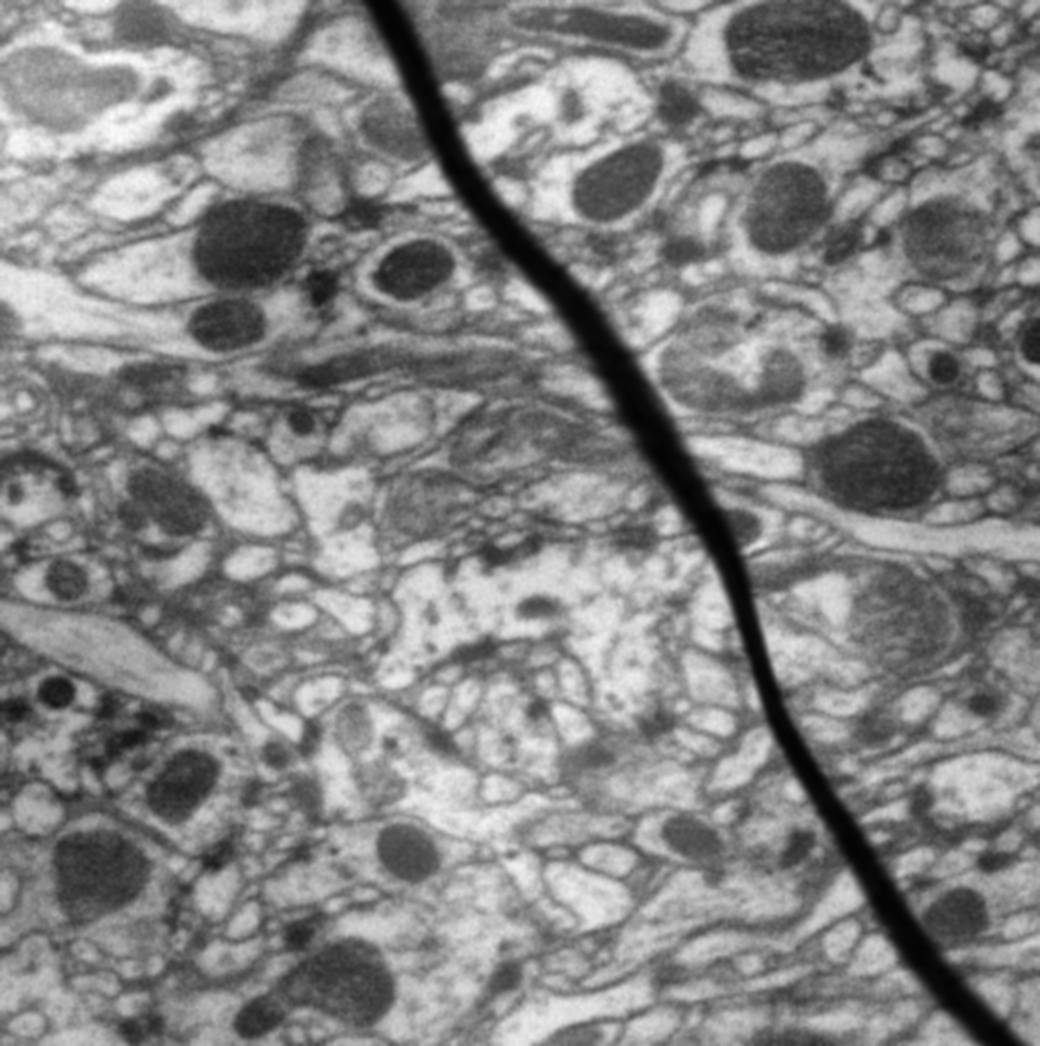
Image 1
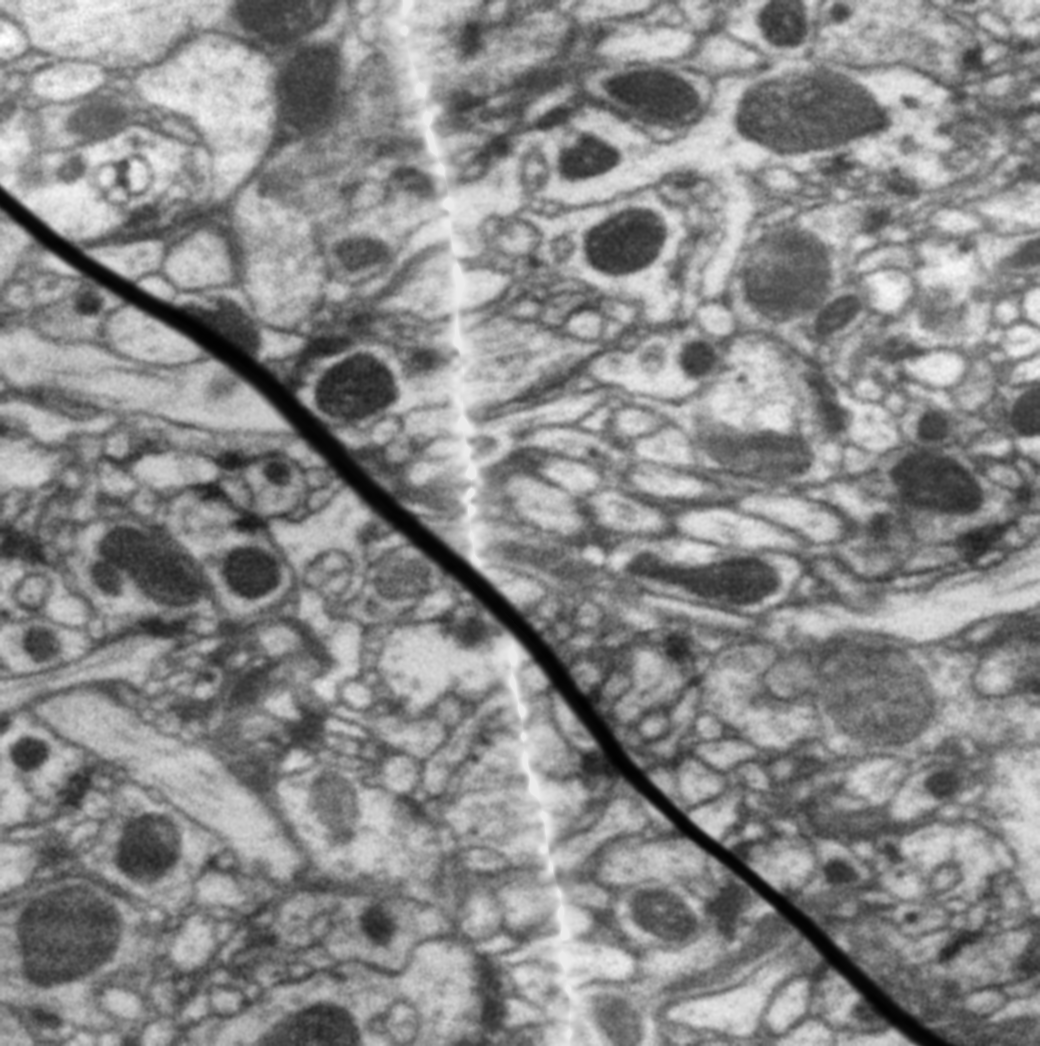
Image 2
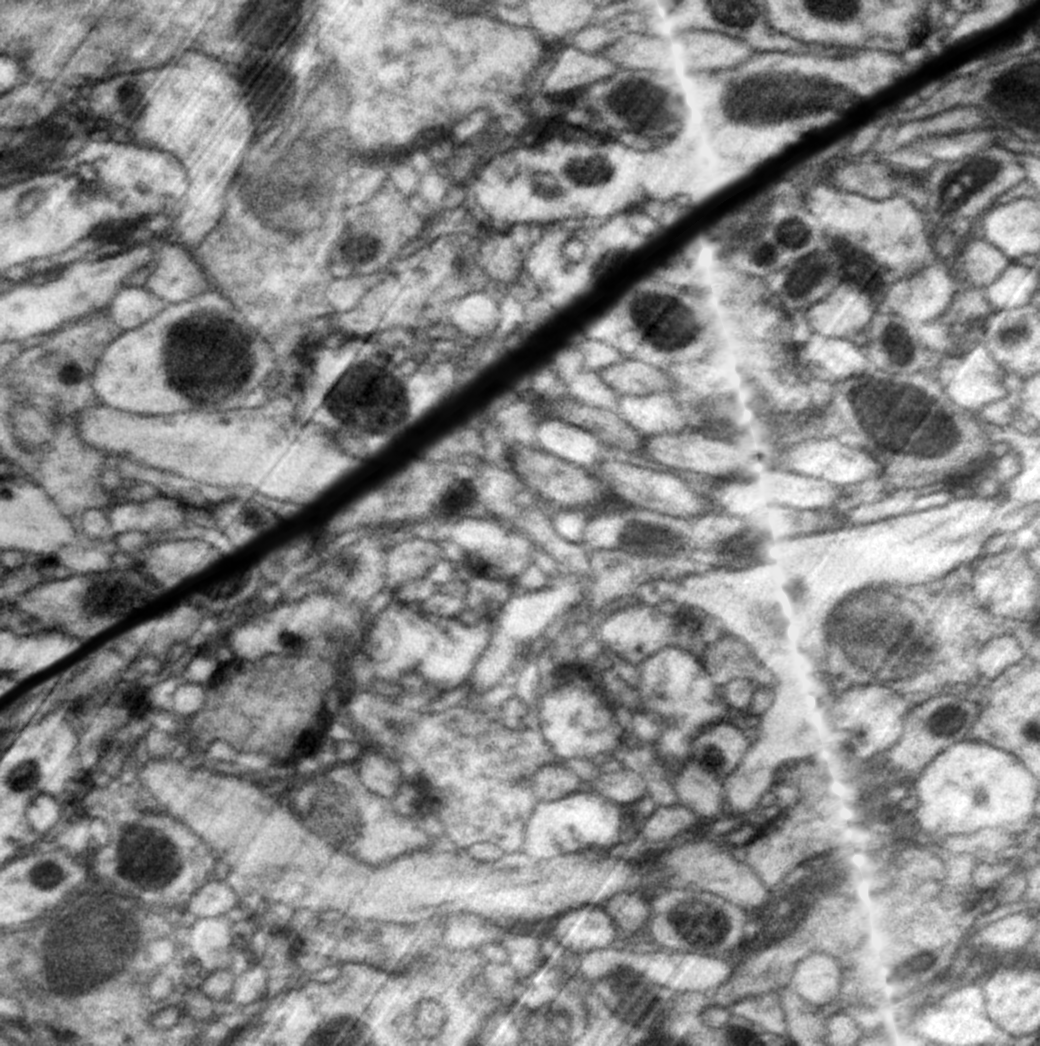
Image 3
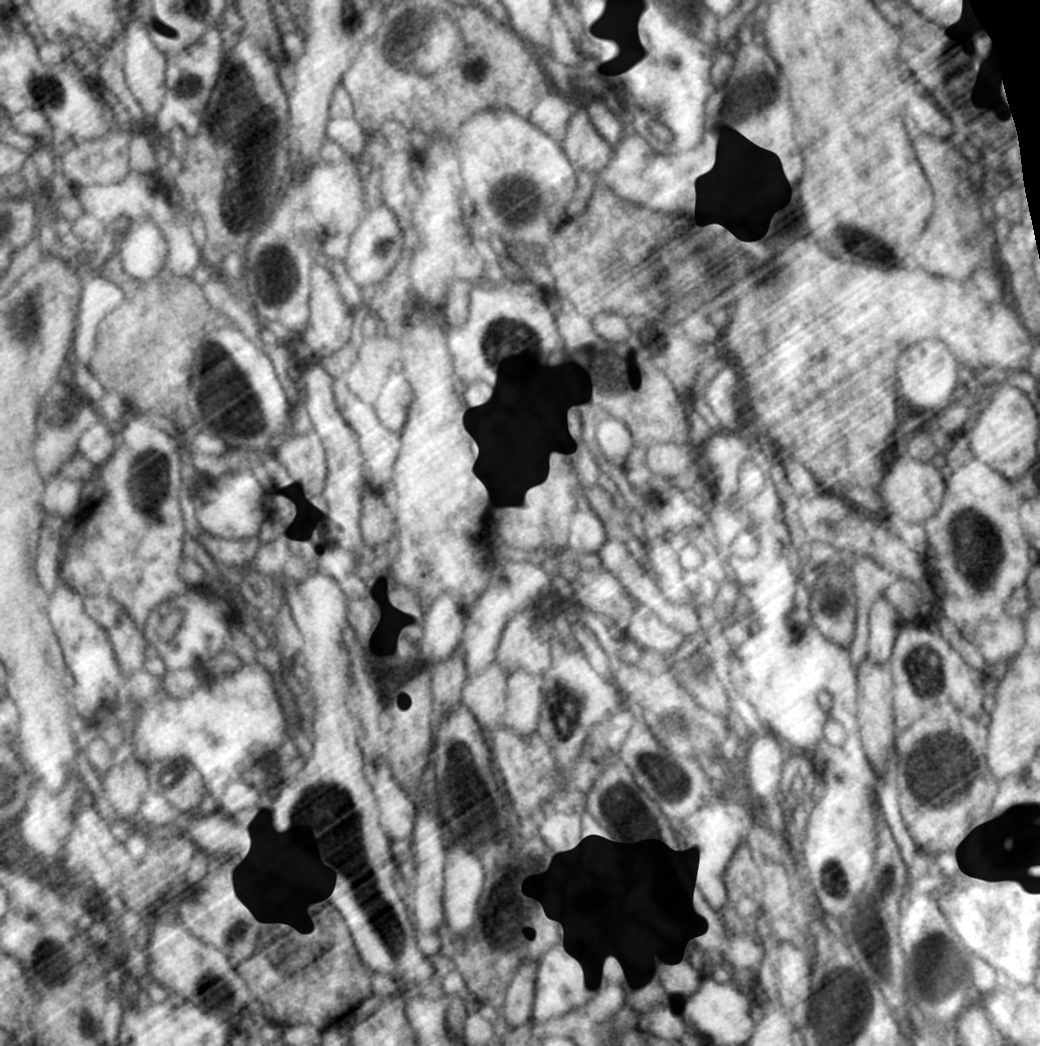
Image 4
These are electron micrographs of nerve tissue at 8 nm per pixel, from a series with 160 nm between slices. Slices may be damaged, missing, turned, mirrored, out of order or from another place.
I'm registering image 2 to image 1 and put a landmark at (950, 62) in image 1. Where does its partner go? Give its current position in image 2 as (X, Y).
(946, 135)

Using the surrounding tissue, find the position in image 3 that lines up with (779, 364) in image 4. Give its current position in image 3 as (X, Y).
(409, 118)

